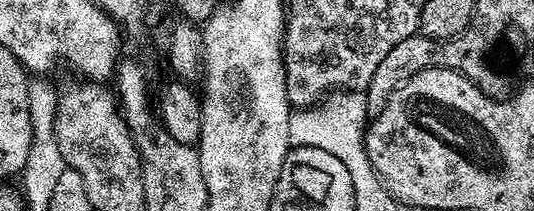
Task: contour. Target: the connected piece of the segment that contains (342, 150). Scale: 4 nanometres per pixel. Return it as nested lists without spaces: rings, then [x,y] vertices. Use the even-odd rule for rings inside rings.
[[[331,92],[326,95],[316,105],[314,108],[299,108],[294,111],[291,115],[291,119],[289,120],[289,140],[291,141],[291,146],[295,148],[306,148],[309,150],[324,150],[329,154],[329,156],[335,156],[337,160],[341,162],[349,172],[349,176],[352,178],[352,180],[359,178],[359,162],[361,166],[361,126],[359,130],[359,110],[361,114],[361,107],[364,105],[365,98],[362,93],[359,92]]]

